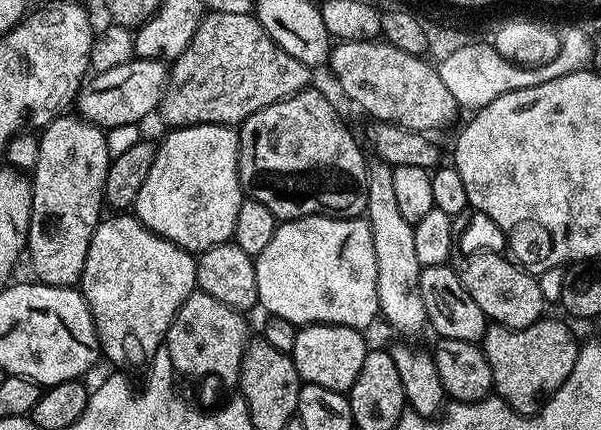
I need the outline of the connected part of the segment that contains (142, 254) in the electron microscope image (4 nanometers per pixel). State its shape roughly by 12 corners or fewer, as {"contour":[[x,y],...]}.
{"contour":[[101,220],[78,288],[103,356],[144,367],[197,292],[196,257]]}

